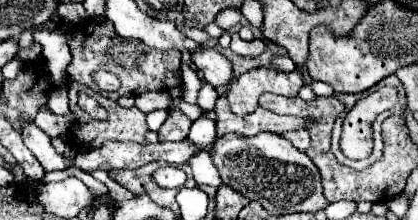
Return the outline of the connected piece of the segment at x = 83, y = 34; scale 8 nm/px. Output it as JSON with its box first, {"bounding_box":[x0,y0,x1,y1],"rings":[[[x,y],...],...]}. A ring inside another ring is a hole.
{"bounding_box":[68,20,180,96],"rings":[[[88,20],[74,24],[68,36],[68,44],[72,50],[72,64],[68,66],[68,76],[74,82],[80,82],[92,90],[96,90],[92,72],[96,72],[98,68],[114,72],[120,78],[122,86],[120,90],[116,90],[116,96],[138,96],[150,90],[174,88],[178,84],[180,52],[158,52],[146,48],[140,40],[122,40],[108,20]]]}

